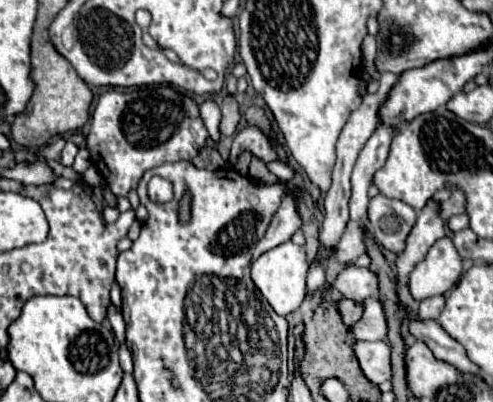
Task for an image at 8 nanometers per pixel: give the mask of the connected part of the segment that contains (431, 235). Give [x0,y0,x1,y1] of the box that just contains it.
[396,199,446,283]

